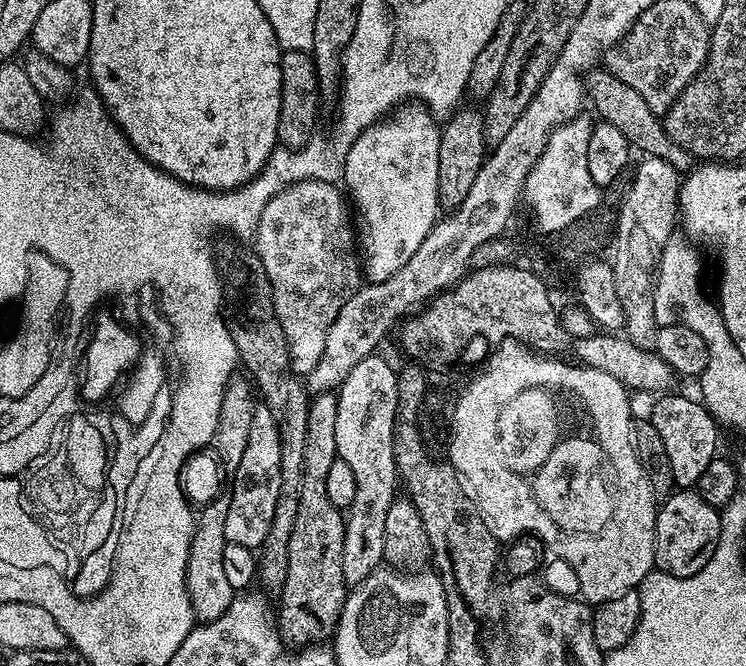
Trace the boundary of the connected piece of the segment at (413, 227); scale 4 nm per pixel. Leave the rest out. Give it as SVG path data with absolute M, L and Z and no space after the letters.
M412 114L396 116L393 120L381 119L350 145L348 157L342 160L342 180L344 176L351 207L356 207L360 215L360 240L368 255L364 272L372 284L386 283L406 265L437 222L436 212L441 211L438 158L429 154L426 145L420 144L424 136L419 128L426 127L429 120L424 116Z

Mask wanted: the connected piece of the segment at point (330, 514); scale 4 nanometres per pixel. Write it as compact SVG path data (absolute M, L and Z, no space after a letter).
M320 392L317 396L313 395L308 402L308 417L306 418L306 454L302 458L302 498L298 501L298 518L294 521L294 531L290 534L290 566L286 570L286 582L284 587L279 589L278 596L280 596L280 612L278 608L278 627L280 629L280 639L284 641L285 645L293 646L308 646L313 642L324 640L333 635L336 631L336 624L340 621L340 611L344 609L344 599L349 594L349 585L344 582L344 575L342 574L342 542L344 541L344 522L346 519L345 513L341 509L334 506L334 502L330 502L330 498L326 498L326 473L330 471L330 465L338 458L336 455L336 443L334 442L334 421L338 419L338 406L336 405L337 393Z

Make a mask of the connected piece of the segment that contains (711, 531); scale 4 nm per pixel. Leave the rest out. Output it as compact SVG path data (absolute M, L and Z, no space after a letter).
M676 490L656 513L654 534L654 568L674 578L690 578L710 562L710 554L718 546L720 537L720 512L710 506L695 490Z

